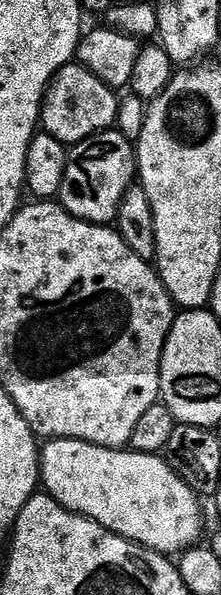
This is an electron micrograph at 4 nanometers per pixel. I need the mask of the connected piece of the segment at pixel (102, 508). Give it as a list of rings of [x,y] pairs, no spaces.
[[[72,437],[45,440],[40,450],[43,488],[52,494],[55,501],[71,509],[73,514],[90,517],[118,535],[145,545],[148,549],[165,555],[176,555],[193,548],[199,542],[196,540],[199,539],[200,528],[204,525],[200,518],[201,498],[163,456],[155,457],[152,451],[128,452],[127,448],[107,449],[101,445],[91,445],[89,441],[75,441]]]

